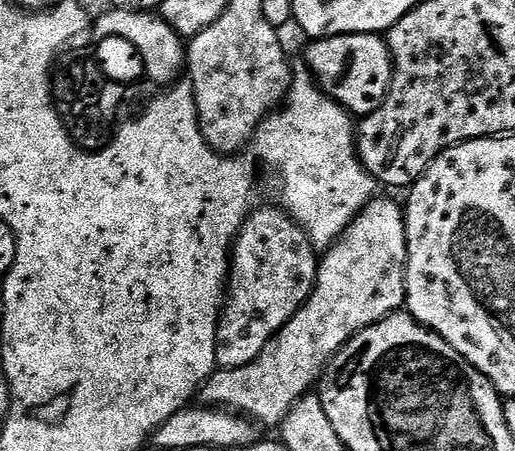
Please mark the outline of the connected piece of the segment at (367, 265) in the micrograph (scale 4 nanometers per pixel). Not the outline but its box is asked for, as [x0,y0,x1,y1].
[201,197,407,428]

